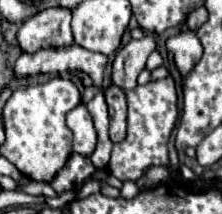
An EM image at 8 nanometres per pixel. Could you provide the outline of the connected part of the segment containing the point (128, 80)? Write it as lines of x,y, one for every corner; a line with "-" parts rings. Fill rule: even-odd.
151,34
141,40
129,40
123,48
117,50
113,62
113,84
125,90
137,86
137,76
145,68
147,56
155,50
155,40

